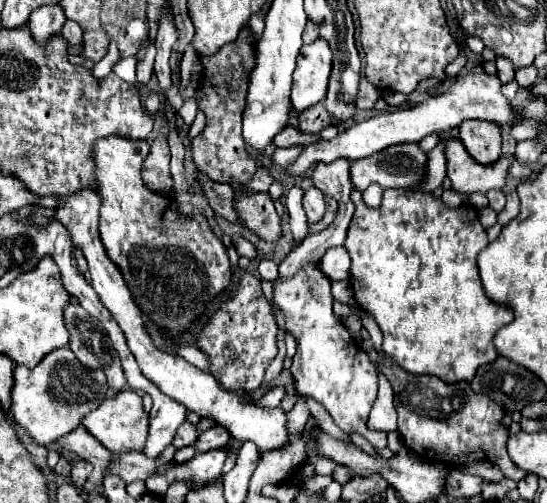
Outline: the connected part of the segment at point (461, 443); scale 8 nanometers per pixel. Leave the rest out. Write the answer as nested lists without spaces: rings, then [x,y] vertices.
[[[389,358],[385,360],[377,360],[381,372],[389,378],[393,392],[395,392],[395,408],[399,414],[399,432],[403,436],[403,442],[409,450],[413,450],[415,454],[423,456],[423,458],[437,458],[437,460],[445,460],[451,464],[467,464],[471,460],[491,460],[493,464],[497,464],[503,472],[503,476],[513,478],[513,480],[521,480],[527,472],[517,468],[513,464],[513,460],[509,460],[507,454],[507,438],[509,438],[509,430],[507,426],[501,422],[505,416],[505,410],[489,400],[487,396],[481,396],[477,392],[471,390],[469,382],[455,382],[455,384],[447,384],[443,380],[439,380],[437,376],[415,376],[405,372],[403,368],[399,368],[397,364],[393,364]]]

